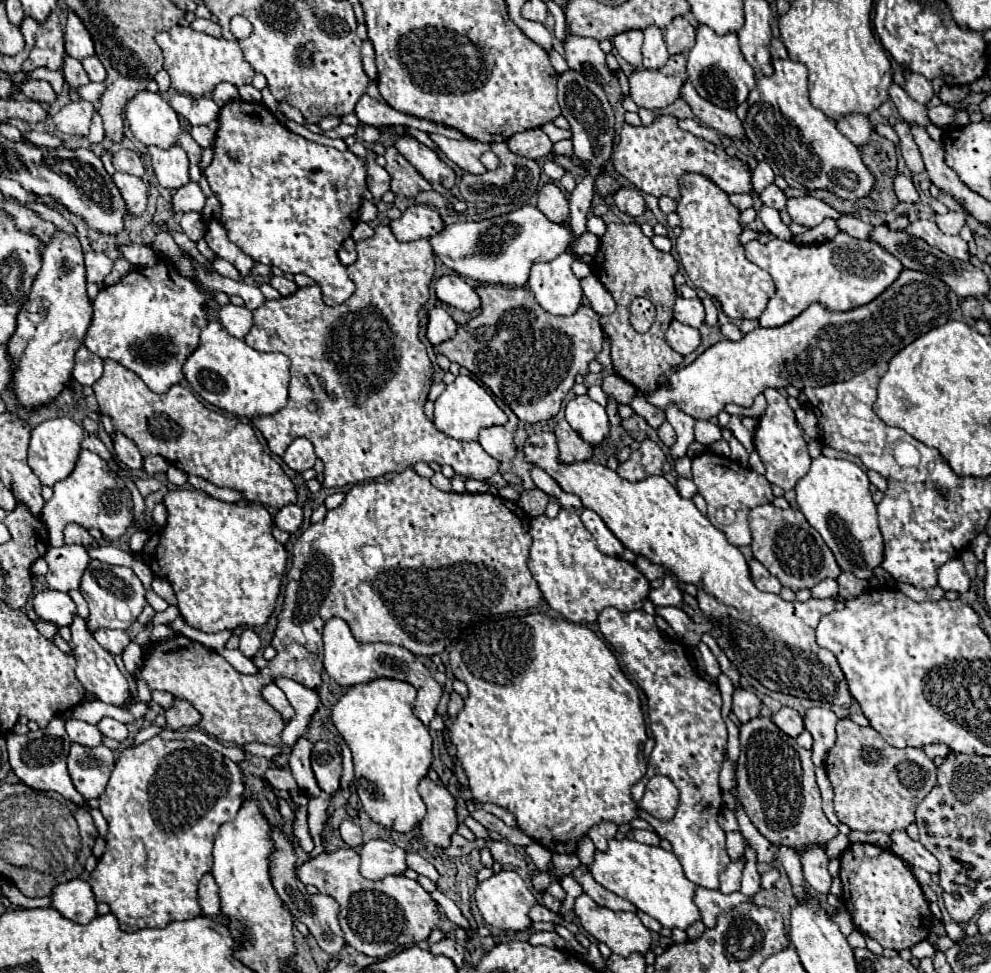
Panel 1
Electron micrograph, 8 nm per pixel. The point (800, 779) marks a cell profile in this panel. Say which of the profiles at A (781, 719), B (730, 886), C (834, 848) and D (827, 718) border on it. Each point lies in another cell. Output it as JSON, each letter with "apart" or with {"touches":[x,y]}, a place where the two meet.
{"A":{"touches":[781,729]},"B":"apart","C":{"touches":[832,838]},"D":{"touches":[811,759]}}

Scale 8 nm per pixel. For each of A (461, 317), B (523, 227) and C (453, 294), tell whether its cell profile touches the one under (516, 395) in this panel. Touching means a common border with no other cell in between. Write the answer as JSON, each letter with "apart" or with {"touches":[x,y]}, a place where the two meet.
{"A":{"touches":[470,318]},"B":{"touches":[503,284]},"C":{"touches":[478,297]}}

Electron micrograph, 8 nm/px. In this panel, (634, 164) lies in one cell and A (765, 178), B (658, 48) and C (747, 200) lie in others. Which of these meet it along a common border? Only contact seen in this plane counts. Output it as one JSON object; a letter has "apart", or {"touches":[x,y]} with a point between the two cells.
{"A":{"touches":[752,181]},"B":"apart","C":{"touches":[740,192]}}

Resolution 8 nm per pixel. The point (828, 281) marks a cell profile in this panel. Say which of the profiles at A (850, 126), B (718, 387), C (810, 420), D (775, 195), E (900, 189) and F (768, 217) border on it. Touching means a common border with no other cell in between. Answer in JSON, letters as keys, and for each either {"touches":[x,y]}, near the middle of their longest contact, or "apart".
{"A":"apart","B":{"touches":[831,309]},"C":"apart","D":"apart","E":"apart","F":{"touches":[783,239]}}

